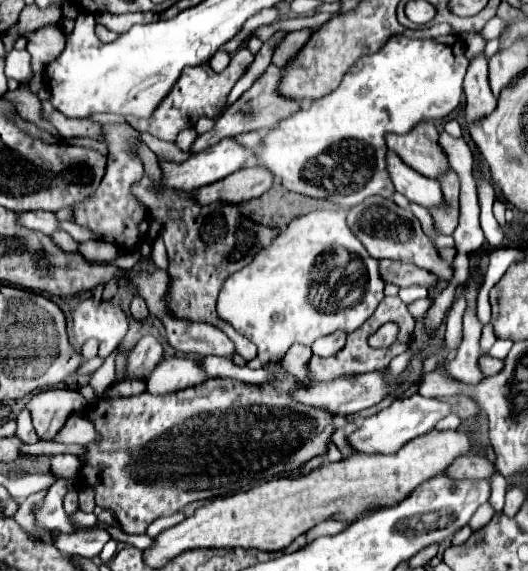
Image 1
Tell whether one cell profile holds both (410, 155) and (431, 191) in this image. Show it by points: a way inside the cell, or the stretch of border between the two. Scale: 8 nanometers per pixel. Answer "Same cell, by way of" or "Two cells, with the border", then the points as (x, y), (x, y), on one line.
Two cells, with the border (388, 151), (398, 155), (399, 159), (407, 167), (411, 167), (413, 171), (420, 173), (423, 177), (438, 180)

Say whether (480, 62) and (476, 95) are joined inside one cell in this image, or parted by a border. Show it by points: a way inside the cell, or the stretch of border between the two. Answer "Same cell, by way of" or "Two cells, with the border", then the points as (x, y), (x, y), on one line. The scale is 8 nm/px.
Same cell, by way of (469, 78)

